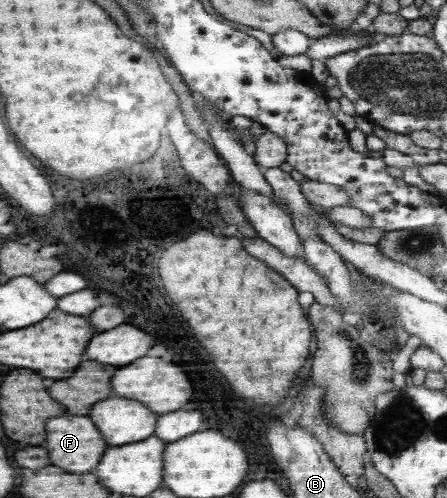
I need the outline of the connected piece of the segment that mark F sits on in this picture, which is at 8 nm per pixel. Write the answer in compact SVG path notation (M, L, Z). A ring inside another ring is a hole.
M65 413L63 416L55 416L50 418L46 422L46 433L48 434L48 440L46 440L45 448L49 450L49 458L51 464L59 466L59 468L65 468L65 472L77 472L77 474L87 474L87 472L93 472L107 448L108 442L102 432L99 432L99 427L94 423L94 420L85 416L71 416Z

